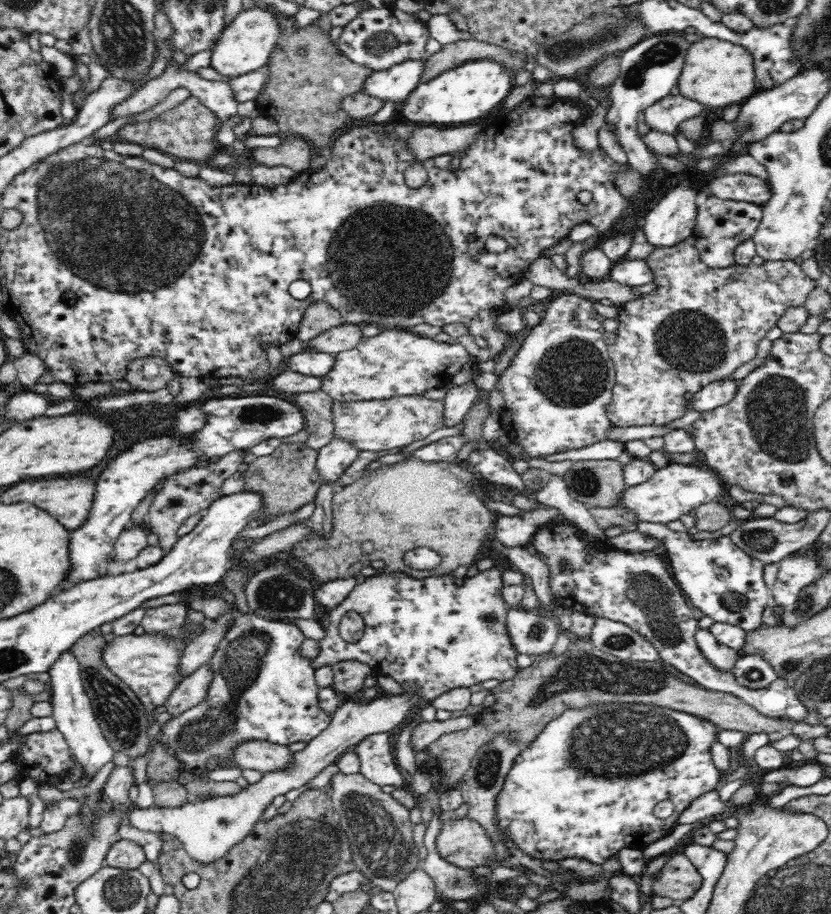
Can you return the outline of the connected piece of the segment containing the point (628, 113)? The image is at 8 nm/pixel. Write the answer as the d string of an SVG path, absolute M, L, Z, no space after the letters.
M671 33L661 36L646 37L629 50L621 52L619 59L619 75L614 80L614 84L609 87L610 106L607 108L604 118L604 125L614 134L616 142L626 152L629 164L632 168L636 168L641 175L650 174L656 168L657 160L649 153L648 146L642 140L642 136L638 131L639 113L645 112L652 104L659 102L662 98L670 94L670 90L677 85L680 69L684 60L684 55L690 44L686 42L684 33Z

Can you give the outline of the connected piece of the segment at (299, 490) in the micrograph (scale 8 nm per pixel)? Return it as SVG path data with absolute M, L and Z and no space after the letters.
M282 443L280 447L269 456L257 458L244 473L246 486L244 490L260 492L265 499L265 514L260 519L272 521L276 518L268 516L281 516L285 513L295 512L303 506L312 504L317 496L321 475L317 468L318 451L310 448L308 443Z

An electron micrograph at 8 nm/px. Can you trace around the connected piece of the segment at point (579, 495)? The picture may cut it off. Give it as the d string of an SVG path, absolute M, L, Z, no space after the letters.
M616 460L572 462L563 480L573 500L600 508L615 506L628 488L623 478L623 466Z

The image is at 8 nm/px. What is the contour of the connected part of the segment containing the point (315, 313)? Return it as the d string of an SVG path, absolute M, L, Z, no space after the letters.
M326 301L314 302L304 312L297 337L300 341L308 343L329 328L344 325L345 323L339 309L332 308L332 305Z

